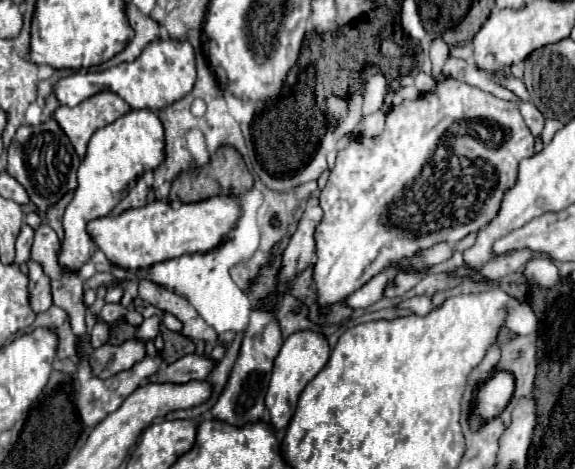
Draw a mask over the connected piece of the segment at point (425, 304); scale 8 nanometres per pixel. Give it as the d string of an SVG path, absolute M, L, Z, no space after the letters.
M414 297L414 299L408 299L402 303L402 307L408 307L412 311L416 311L418 315L428 315L430 311L434 311L434 303L432 299L428 297Z

